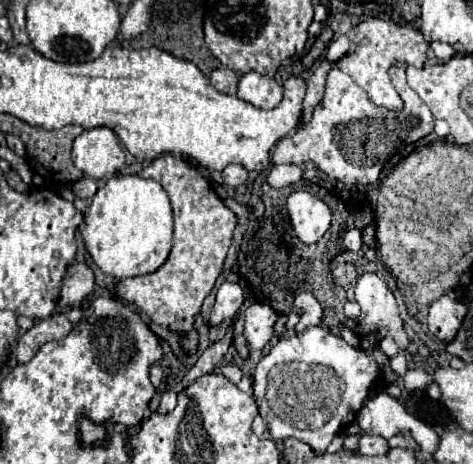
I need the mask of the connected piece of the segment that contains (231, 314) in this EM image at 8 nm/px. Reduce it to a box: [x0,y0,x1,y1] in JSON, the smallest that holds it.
[210,281,244,325]

